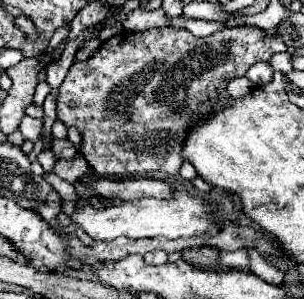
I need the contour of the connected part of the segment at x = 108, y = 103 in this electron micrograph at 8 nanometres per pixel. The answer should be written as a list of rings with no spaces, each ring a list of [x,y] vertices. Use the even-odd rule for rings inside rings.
[[[237,26],[237,28],[225,28],[225,30],[219,30],[211,36],[205,36],[205,38],[197,38],[193,36],[189,30],[185,28],[153,28],[153,30],[145,30],[145,32],[127,32],[123,30],[121,34],[109,38],[107,42],[101,44],[101,48],[89,58],[89,60],[83,60],[83,62],[75,62],[65,80],[61,82],[59,86],[59,96],[57,96],[57,114],[59,114],[59,120],[71,128],[75,126],[79,132],[81,132],[81,138],[83,138],[83,156],[85,160],[89,162],[91,170],[95,174],[101,174],[105,178],[137,178],[137,176],[169,176],[169,178],[175,178],[179,176],[179,168],[181,164],[185,162],[183,158],[183,144],[187,140],[187,134],[189,130],[193,130],[197,124],[201,124],[209,114],[213,114],[215,110],[225,110],[229,106],[229,94],[227,94],[227,84],[229,80],[233,78],[241,78],[245,76],[245,72],[259,60],[269,60],[273,54],[277,52],[285,52],[285,44],[281,40],[281,36],[273,36],[273,38],[267,38],[263,34],[263,30],[255,28],[255,26]]]

